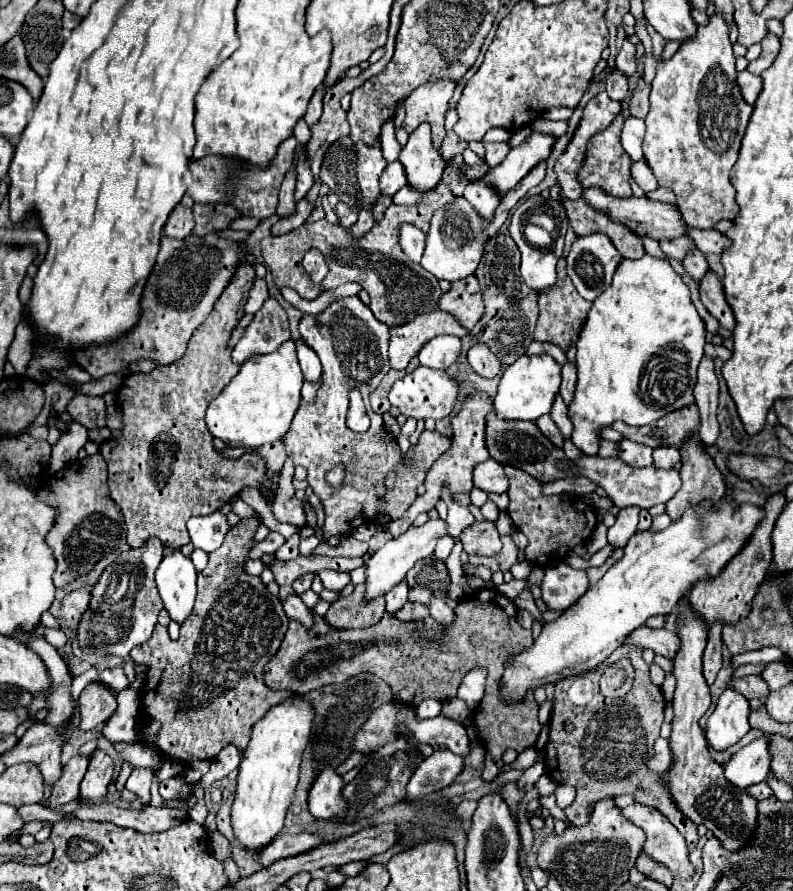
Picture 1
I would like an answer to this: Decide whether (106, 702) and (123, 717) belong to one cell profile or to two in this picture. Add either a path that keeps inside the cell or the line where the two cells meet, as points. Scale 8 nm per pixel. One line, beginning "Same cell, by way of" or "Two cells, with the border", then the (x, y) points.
Two cells, with the border (100, 729), (104, 722), (116, 711), (116, 692)

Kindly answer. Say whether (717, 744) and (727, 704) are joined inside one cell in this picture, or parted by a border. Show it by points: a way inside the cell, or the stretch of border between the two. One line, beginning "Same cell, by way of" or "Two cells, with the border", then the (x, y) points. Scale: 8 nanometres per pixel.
Same cell, by way of (718, 721)

